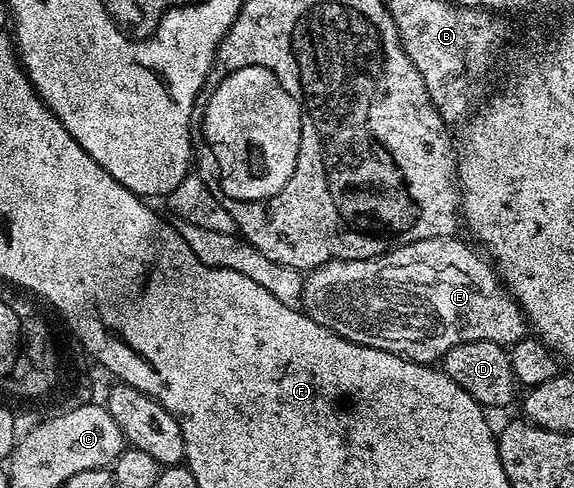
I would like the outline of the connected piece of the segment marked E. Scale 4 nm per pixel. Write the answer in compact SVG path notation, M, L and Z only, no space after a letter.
M457 236L451 238L428 238L427 240L412 242L406 246L395 246L389 253L380 254L374 258L347 260L346 262L328 262L322 266L317 266L304 275L305 283L301 289L300 300L303 312L311 320L315 320L315 324L323 324L323 328L327 328L355 344L379 348L383 352L391 352L401 358L410 358L411 361L422 364L433 364L438 360L444 359L446 352L464 342L487 340L508 348L513 343L518 342L520 338L526 337L527 319L525 313L521 311L521 305L517 303L517 299L505 289L492 261L480 249L477 249L478 251L472 250L467 243L460 242L459 239L460 237Z

